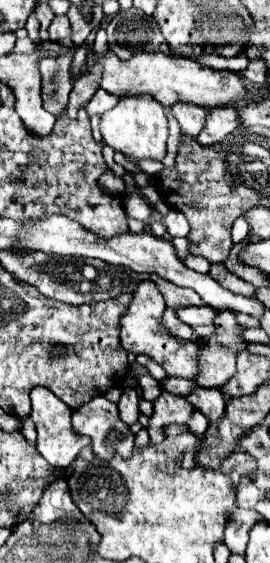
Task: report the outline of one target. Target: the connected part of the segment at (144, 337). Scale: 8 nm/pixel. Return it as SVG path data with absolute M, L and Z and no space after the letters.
M142 282L132 298L132 304L128 312L122 316L120 324L121 346L126 352L132 354L146 354L152 360L160 360L162 368L166 370L168 376L180 376L186 380L196 380L198 378L198 352L206 346L204 342L198 340L178 340L174 338L168 328L162 324L162 316L166 310L166 302L162 294L156 290L152 282Z

